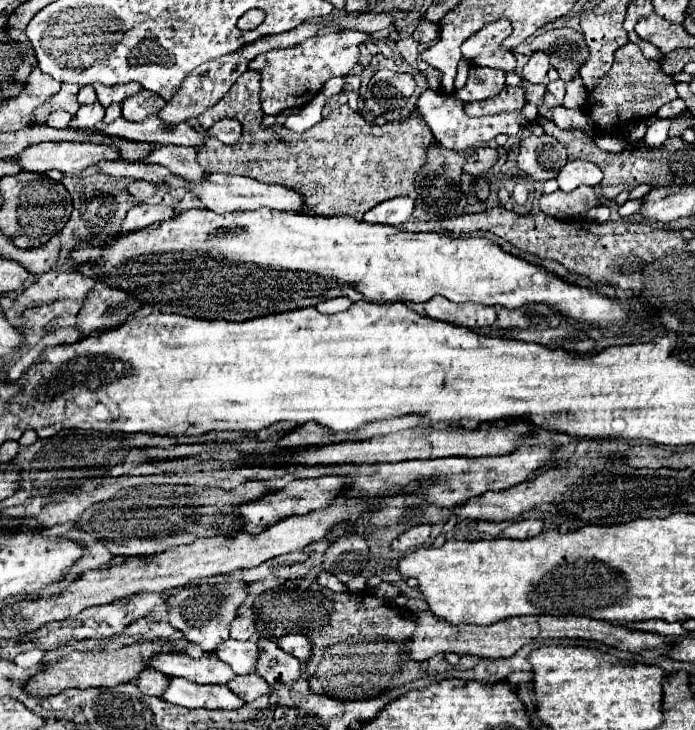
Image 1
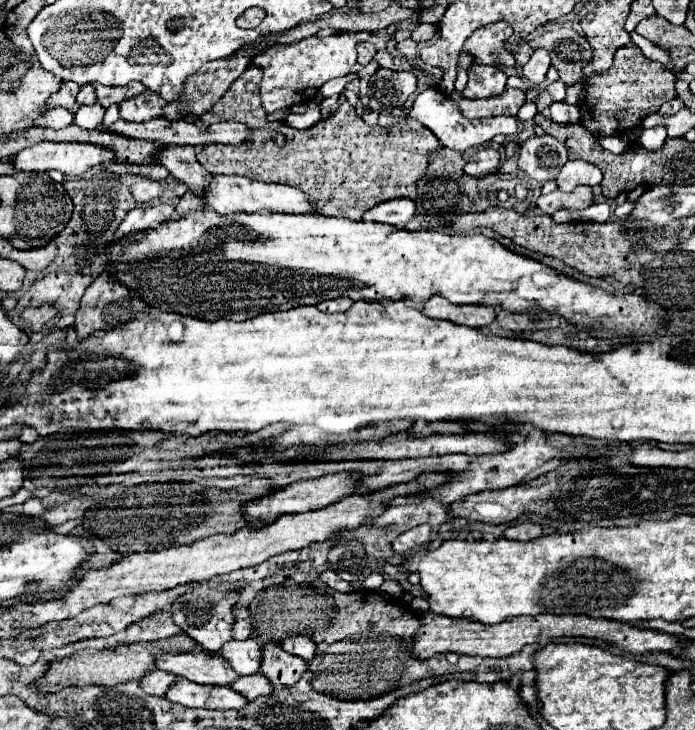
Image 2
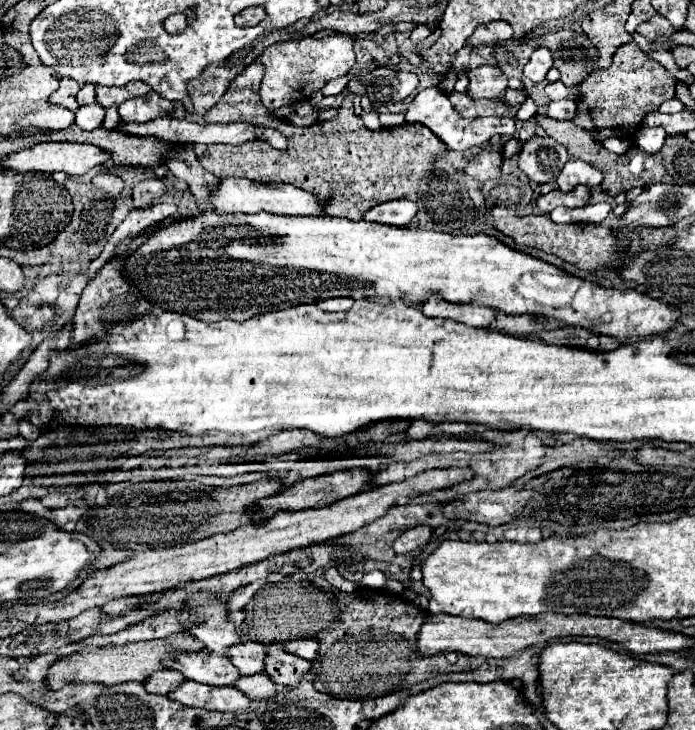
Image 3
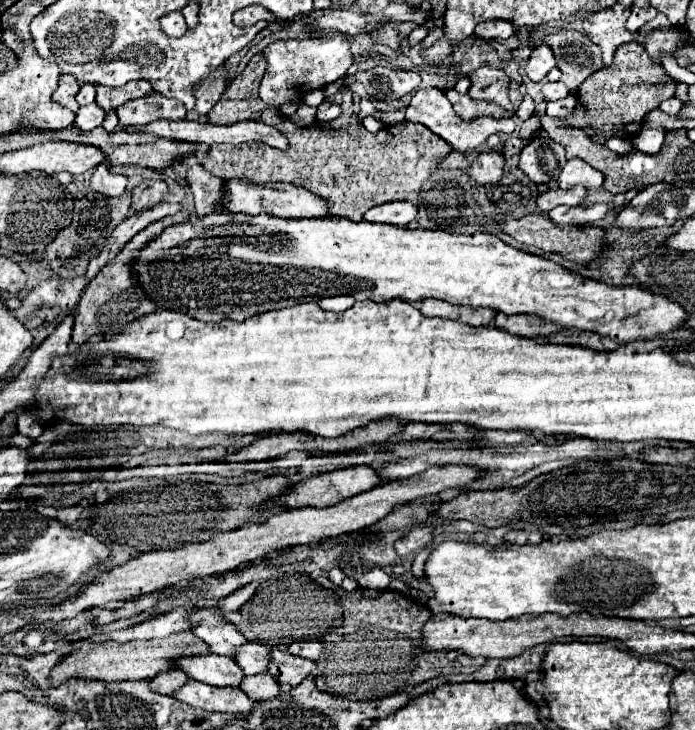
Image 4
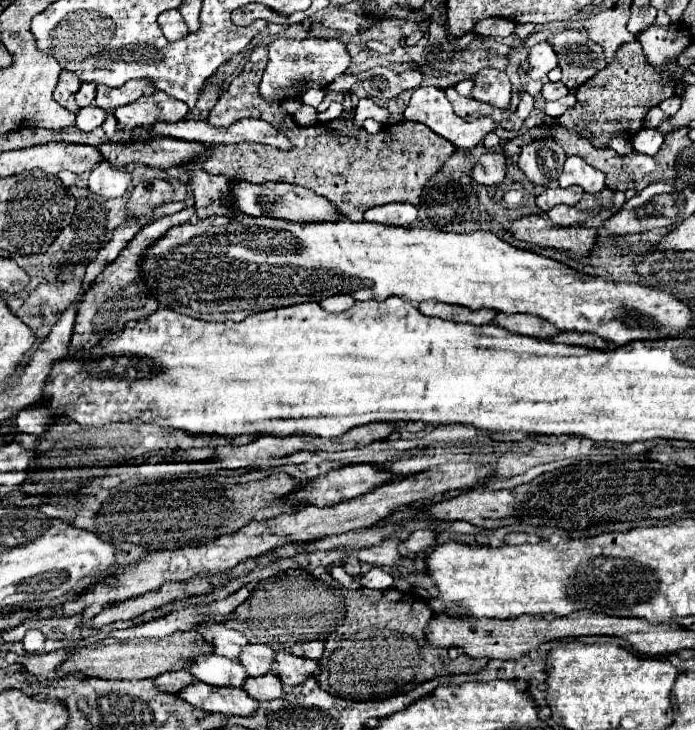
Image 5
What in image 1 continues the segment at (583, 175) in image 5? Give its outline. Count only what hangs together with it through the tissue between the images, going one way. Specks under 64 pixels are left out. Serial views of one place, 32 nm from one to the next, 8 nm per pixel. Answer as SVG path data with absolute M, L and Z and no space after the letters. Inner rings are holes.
M572 160L562 168L562 172L558 174L556 180L560 184L560 190L566 190L566 192L570 192L582 184L598 186L602 180L602 170L592 162Z

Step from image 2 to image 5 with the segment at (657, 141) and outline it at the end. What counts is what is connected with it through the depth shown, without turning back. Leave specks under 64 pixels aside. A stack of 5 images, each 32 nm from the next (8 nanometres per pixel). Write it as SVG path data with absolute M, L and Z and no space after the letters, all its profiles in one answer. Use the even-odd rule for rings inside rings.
M642 128L642 130L634 136L632 144L634 144L634 150L636 150L636 152L652 156L652 154L656 154L656 152L660 150L662 140L664 140L662 132L652 130L652 128Z

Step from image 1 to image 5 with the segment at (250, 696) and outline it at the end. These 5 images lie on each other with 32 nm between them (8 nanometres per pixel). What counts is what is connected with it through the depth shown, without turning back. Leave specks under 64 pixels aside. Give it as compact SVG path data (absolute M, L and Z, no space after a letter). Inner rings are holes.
M264 674L258 678L246 678L242 688L248 692L248 696L252 696L258 702L274 700L284 694L280 680L276 680L276 676L272 676L272 674Z

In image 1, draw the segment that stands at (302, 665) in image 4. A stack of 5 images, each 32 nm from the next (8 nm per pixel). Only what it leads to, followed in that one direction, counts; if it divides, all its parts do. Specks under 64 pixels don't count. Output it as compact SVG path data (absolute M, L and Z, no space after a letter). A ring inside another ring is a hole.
M258 638L256 674L268 684L292 684L302 674L302 662L288 656L270 638Z

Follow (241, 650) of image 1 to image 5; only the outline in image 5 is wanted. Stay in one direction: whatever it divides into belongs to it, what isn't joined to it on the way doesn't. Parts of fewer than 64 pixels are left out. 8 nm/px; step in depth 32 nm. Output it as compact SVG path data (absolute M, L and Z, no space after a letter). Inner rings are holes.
M246 644L244 650L240 652L240 664L244 666L248 676L262 676L270 672L274 650L266 644Z

